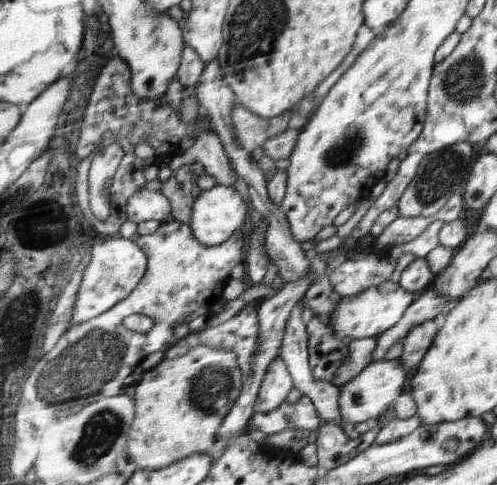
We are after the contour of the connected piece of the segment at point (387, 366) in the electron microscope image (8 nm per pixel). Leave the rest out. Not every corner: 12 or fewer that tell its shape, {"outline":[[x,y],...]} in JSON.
{"outline":[[399,358],[369,364],[340,388],[342,423],[365,428],[399,397]]}

